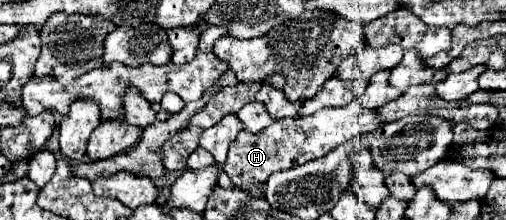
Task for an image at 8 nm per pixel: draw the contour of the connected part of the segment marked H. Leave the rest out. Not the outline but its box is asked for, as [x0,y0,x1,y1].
[224,100,380,190]

